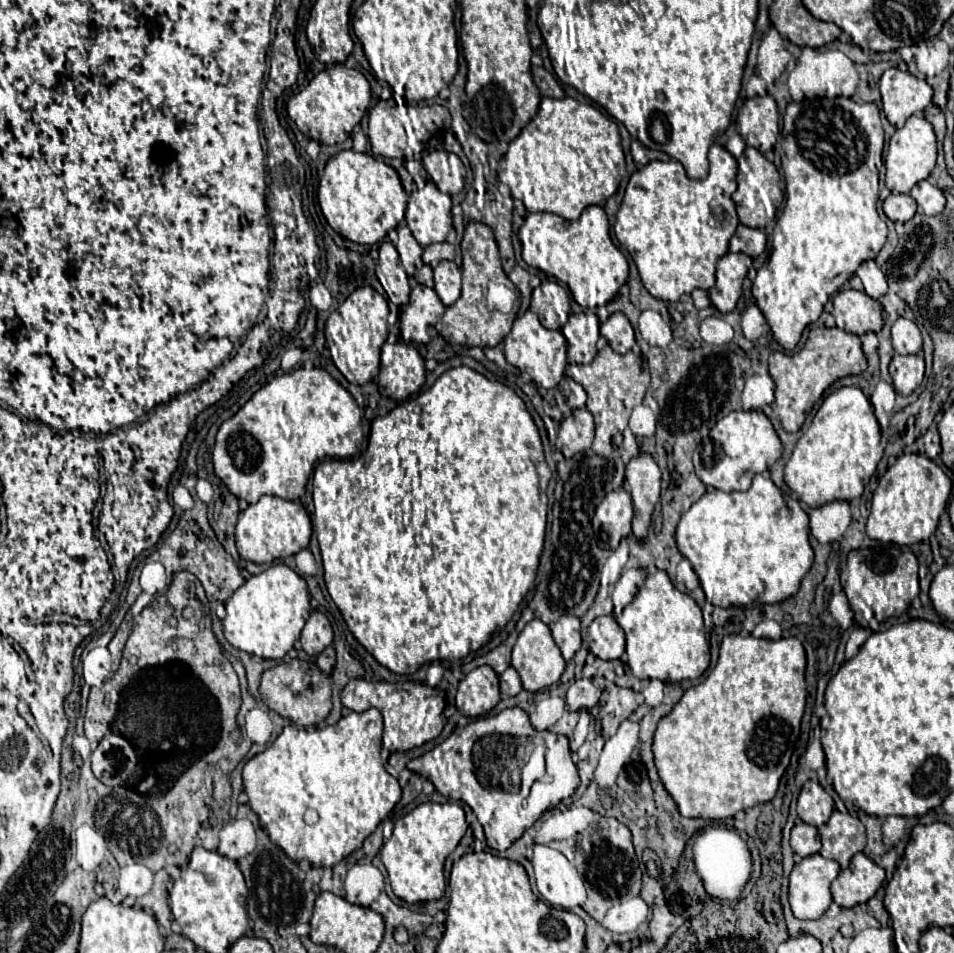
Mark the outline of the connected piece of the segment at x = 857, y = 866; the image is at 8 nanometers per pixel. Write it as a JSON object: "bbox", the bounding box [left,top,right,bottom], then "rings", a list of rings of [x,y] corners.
{"bbox":[831,852,885,908],"rings":[[[863,852],[855,854],[851,864],[831,882],[833,902],[841,908],[853,908],[869,902],[885,880],[885,870],[869,860]]]}

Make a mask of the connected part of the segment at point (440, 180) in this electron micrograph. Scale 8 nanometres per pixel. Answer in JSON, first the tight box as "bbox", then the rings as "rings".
{"bbox":[422,150,465,194],"rings":[[[444,150],[426,152],[422,158],[429,179],[443,194],[457,194],[465,182],[465,168],[455,154]]]}

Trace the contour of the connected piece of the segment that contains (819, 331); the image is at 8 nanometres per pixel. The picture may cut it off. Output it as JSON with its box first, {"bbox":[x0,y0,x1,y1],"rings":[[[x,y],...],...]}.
{"bbox":[769,328,867,432],"rings":[[[813,328],[809,332],[807,344],[795,356],[785,356],[773,352],[769,356],[769,374],[775,382],[775,402],[771,404],[775,416],[781,420],[785,432],[797,432],[805,422],[813,404],[823,396],[823,392],[845,376],[859,376],[867,370],[867,358],[861,350],[861,340],[839,328]]]}

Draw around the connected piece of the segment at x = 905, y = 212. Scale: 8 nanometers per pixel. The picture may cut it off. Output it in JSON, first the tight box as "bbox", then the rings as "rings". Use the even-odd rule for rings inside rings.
{"bbox":[883,192,915,222],"rings":[[[891,192],[889,198],[883,202],[883,212],[893,222],[909,222],[915,214],[915,200],[909,194],[895,194]]]}

